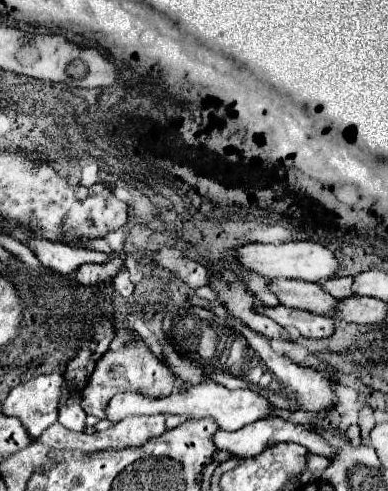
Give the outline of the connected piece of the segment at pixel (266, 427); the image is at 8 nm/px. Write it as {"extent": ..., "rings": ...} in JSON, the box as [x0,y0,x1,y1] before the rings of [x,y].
{"extent":[213,417,333,457],"rings":[[[265,417],[265,419],[259,419],[259,421],[253,421],[249,425],[245,425],[243,429],[239,431],[217,431],[213,435],[213,445],[219,449],[219,451],[229,451],[231,455],[237,455],[237,457],[255,457],[259,455],[263,449],[267,449],[267,445],[275,445],[275,443],[281,443],[281,441],[293,441],[293,443],[301,443],[305,445],[311,453],[317,453],[317,455],[323,455],[323,457],[331,457],[333,455],[333,447],[315,431],[309,431],[301,425],[295,425],[291,421],[285,421],[281,417]]]}

